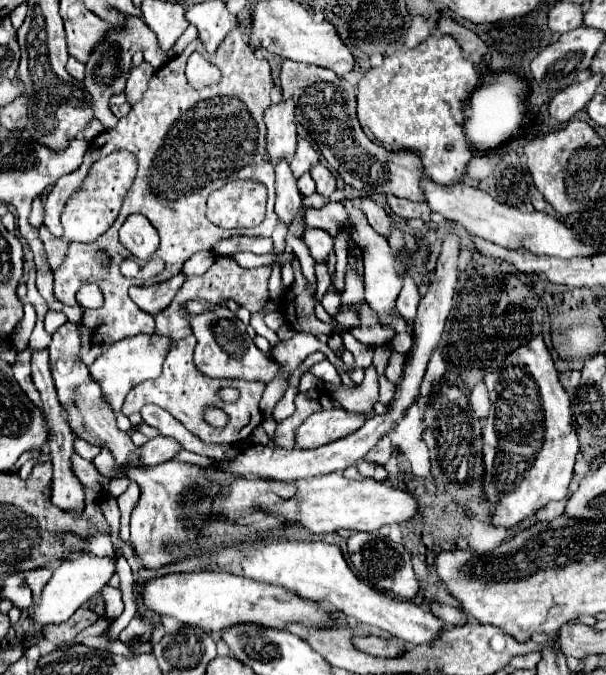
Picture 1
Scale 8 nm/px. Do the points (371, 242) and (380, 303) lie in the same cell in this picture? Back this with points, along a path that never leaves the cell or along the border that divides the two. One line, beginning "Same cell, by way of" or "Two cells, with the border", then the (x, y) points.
Same cell, by way of (375, 273)

